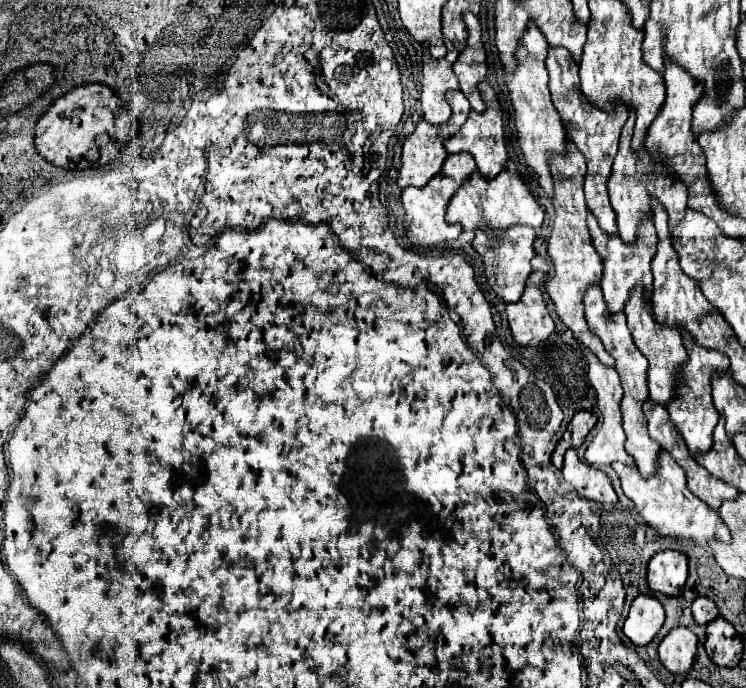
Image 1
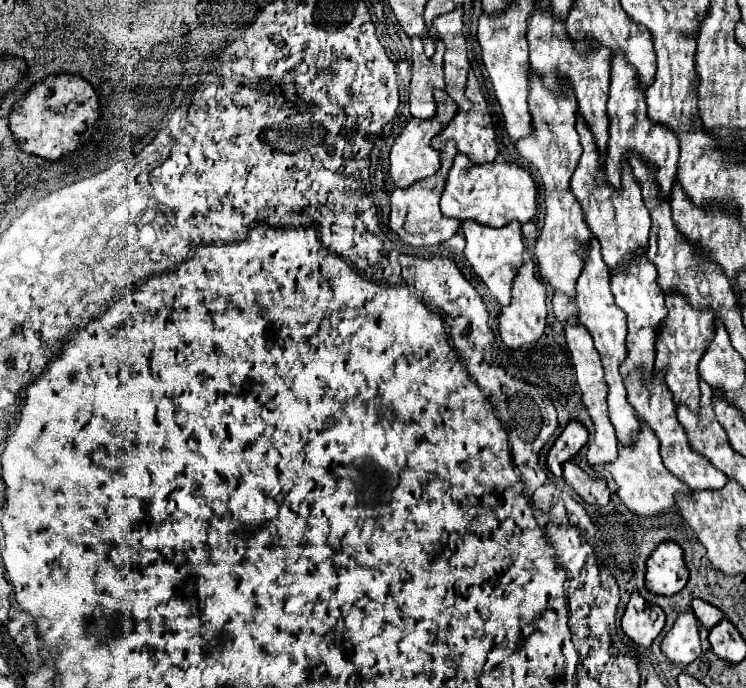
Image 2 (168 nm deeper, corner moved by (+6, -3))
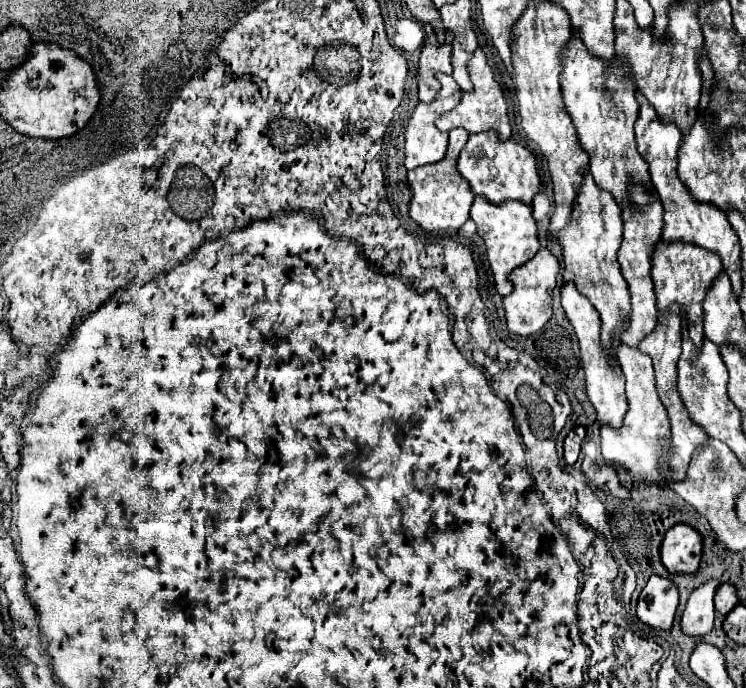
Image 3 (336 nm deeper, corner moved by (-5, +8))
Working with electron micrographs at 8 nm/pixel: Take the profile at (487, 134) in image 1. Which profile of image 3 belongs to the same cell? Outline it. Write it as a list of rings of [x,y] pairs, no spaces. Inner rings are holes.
[[[476,49],[476,53],[472,55],[470,63],[468,63],[468,69],[470,69],[470,79],[474,83],[474,91],[472,93],[464,93],[462,95],[462,101],[456,109],[448,111],[444,117],[438,119],[438,129],[440,131],[450,131],[454,127],[462,127],[466,129],[468,133],[484,133],[484,131],[498,131],[498,137],[500,141],[506,141],[510,139],[510,125],[508,125],[508,113],[506,113],[506,101],[504,101],[504,95],[502,95],[502,89],[500,85],[494,81],[494,75],[492,75],[492,69],[490,65],[486,63],[486,57],[480,49]]]

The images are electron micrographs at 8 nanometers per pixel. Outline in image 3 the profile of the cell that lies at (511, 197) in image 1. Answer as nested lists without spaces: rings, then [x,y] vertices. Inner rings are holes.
[[[492,131],[470,135],[466,147],[458,157],[458,171],[468,181],[474,195],[482,195],[494,205],[502,205],[508,199],[532,205],[534,195],[542,189],[534,155],[514,141],[500,143]]]

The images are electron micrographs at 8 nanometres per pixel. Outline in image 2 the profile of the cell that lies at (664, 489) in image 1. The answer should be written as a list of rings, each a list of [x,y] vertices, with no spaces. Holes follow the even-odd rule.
[[[641,422],[639,432],[633,436],[629,444],[621,442],[617,444],[617,460],[605,464],[605,468],[611,472],[613,480],[617,482],[619,486],[617,494],[623,500],[623,504],[639,516],[655,516],[659,512],[667,512],[669,506],[675,506],[677,492],[689,494],[689,488],[685,488],[685,484],[663,466],[659,454],[659,440],[645,422]]]

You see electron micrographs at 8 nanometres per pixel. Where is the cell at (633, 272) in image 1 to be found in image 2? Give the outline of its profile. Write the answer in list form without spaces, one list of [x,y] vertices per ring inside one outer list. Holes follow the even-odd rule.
[[[577,116],[575,128],[579,134],[579,142],[583,146],[583,156],[571,178],[571,190],[577,196],[583,212],[585,212],[585,222],[587,222],[589,230],[593,232],[595,238],[599,236],[605,264],[609,266],[609,270],[615,270],[619,262],[631,258],[641,248],[647,248],[649,230],[651,230],[651,214],[643,204],[641,186],[637,184],[629,164],[625,164],[625,172],[621,172],[621,188],[619,190],[609,188],[609,182],[605,180],[605,168],[599,160],[599,148],[595,144],[595,138],[593,138],[589,126],[585,124],[585,120],[581,120],[581,116]]]

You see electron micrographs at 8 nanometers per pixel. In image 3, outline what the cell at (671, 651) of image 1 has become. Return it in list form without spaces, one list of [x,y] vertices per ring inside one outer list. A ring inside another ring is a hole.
[[[708,581],[708,583],[700,585],[700,589],[694,589],[694,593],[690,595],[686,609],[682,613],[682,619],[680,619],[680,627],[682,627],[684,635],[702,637],[712,631],[714,617],[716,617],[712,597],[714,597],[714,591],[718,585],[720,585],[718,581]]]

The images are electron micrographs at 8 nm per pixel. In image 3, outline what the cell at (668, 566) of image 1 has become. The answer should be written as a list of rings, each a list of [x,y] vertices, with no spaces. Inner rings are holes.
[[[674,525],[660,545],[662,565],[668,573],[696,573],[700,565],[702,537],[690,525]]]

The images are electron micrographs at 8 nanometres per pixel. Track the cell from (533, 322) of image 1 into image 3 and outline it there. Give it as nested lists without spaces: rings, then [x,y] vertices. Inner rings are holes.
[[[540,249],[528,263],[524,263],[512,271],[510,281],[514,283],[514,291],[508,297],[504,297],[506,323],[512,333],[532,335],[532,333],[538,333],[550,321],[550,317],[552,317],[552,291],[556,287],[558,271],[560,271],[560,263],[548,249]]]

